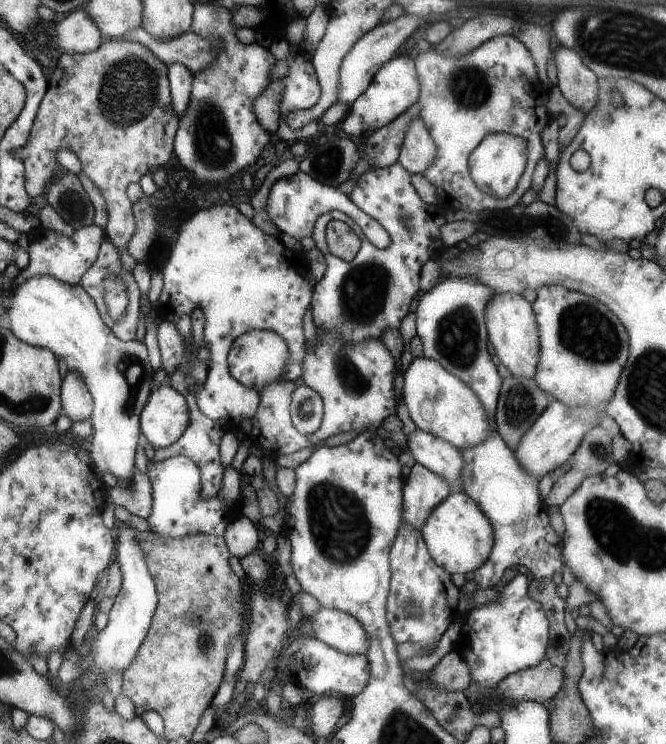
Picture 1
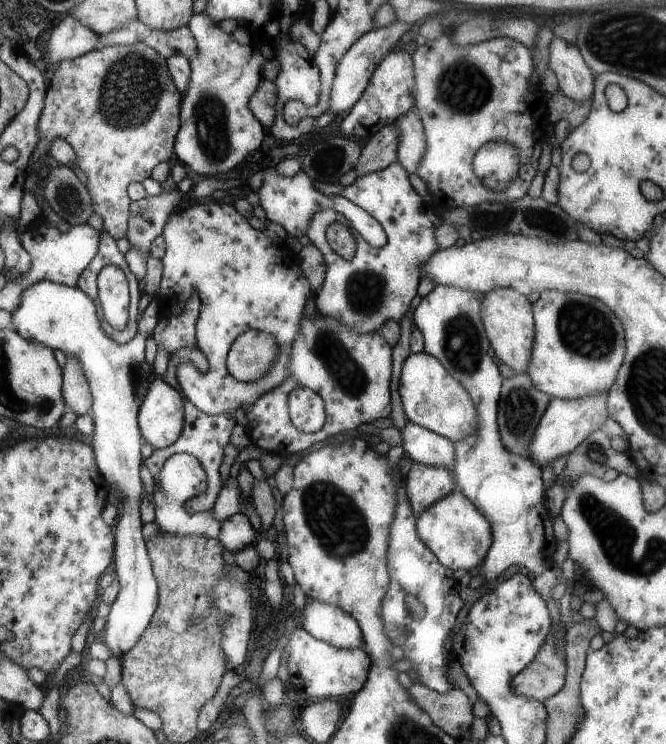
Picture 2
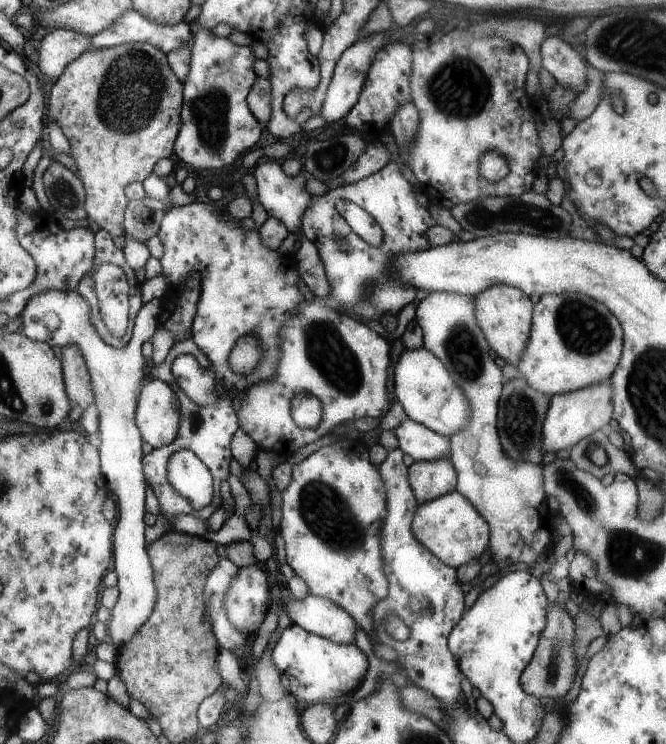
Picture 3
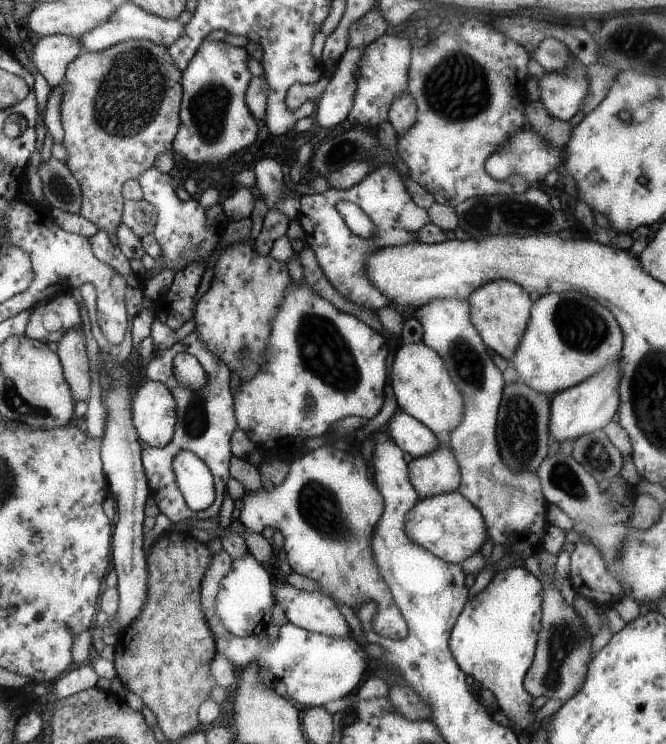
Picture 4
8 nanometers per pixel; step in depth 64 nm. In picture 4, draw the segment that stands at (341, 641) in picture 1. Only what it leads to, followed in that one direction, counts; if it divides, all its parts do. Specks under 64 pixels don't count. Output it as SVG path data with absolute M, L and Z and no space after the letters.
M291 584L277 586L275 602L287 614L287 620L329 638L347 638L349 626L337 608L337 602L323 592L299 592Z

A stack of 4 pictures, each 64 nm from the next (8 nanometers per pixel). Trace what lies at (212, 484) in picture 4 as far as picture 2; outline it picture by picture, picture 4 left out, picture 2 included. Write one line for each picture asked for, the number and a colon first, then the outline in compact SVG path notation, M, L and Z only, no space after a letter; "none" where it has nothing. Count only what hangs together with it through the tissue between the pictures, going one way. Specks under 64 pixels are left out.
2: M175 454L165 464L161 478L155 480L153 490L153 502L157 506L157 518L155 524L161 532L175 534L175 536L207 536L207 538L219 538L223 532L223 520L217 520L211 510L189 514L185 504L193 498L209 496L209 474L203 466L203 462L193 454Z
3: M181 450L171 458L169 480L181 496L193 502L195 510L209 510L209 504L215 502L213 472L191 450Z

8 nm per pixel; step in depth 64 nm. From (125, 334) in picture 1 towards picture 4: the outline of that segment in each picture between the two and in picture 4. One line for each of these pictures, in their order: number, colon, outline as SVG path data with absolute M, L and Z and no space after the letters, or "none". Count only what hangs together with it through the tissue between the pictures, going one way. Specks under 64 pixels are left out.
2: M103 230L101 234L101 250L99 250L99 256L89 264L89 268L81 274L81 280L79 280L79 288L85 290L87 294L93 296L93 302L97 302L99 306L99 316L103 320L103 326L107 326L107 316L105 316L105 310L103 310L103 300L101 300L101 288L99 288L99 278L103 274L103 270L109 266L109 264L121 264L129 282L131 282L131 322L125 330L121 332L113 332L111 326L105 328L105 332L115 338L119 344L127 344L127 342L133 342L133 338L139 334L139 302L141 302L141 286L139 286L139 278L137 274L131 270L129 264L125 264L125 256L121 254L119 250L119 244L117 244L117 238L113 238L107 230Z
3: M99 230L97 232L97 258L95 258L95 264L101 268L103 264L115 264L115 266L123 266L123 270L127 272L129 276L129 282L131 282L131 324L129 324L129 330L123 338L115 338L109 330L109 326L105 324L105 318L101 314L101 300L99 300L99 294L97 294L97 282L93 280L93 276L85 276L83 282L77 286L77 290L85 296L89 296L89 302L91 302L91 310L93 310L93 322L99 330L99 334L105 338L107 344L115 346L115 348L127 348L135 336L135 326L139 322L139 314L145 306L143 302L143 296L141 296L141 286L139 280L137 280L137 274L135 274L135 268L127 262L127 254L125 250L119 250L115 246L115 236L107 230Z
4: M97 230L97 234L91 238L91 242L93 242L93 250L95 250L95 254L97 254L97 256L99 256L105 264L113 266L115 270L119 270L119 272L121 272L121 274L129 280L127 304L129 304L129 320L131 320L131 328L129 328L129 332L127 332L125 340L123 340L119 346L115 346L115 344L113 344L113 342L105 336L105 332L103 332L103 328L101 328L101 320L99 320L99 296L97 296L97 286L95 286L95 284L85 284L85 288L81 290L81 294L87 298L87 310L89 310L89 320L91 320L91 332L93 332L93 338L97 340L97 344L99 344L101 352L107 352L107 356L117 358L117 364L121 366L121 364L125 364L125 362L129 360L129 356L133 354L133 348L135 348L135 330L133 330L133 324L135 324L135 322L139 322L139 314L145 310L145 308L143 308L143 302L145 302L145 294L143 294L143 290L145 290L145 280L147 280L147 278L137 276L137 274L133 272L133 266L131 266L129 258L123 254L121 246L115 246L115 244L113 244L111 234L109 234L107 230Z

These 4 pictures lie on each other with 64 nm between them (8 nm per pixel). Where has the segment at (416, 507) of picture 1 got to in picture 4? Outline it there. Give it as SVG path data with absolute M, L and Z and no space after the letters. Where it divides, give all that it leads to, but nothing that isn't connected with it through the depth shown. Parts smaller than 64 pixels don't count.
M441 444L431 454L409 462L409 478L419 494L419 500L425 500L457 492L461 484L461 468L453 450L447 444Z

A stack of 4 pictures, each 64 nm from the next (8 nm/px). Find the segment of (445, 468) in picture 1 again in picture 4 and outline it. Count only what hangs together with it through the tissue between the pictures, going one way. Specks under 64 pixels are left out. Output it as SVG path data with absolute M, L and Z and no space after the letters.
M401 410L391 416L385 432L393 440L393 444L413 456L413 460L423 458L441 446L441 440L437 438L437 434L433 434L433 430Z

